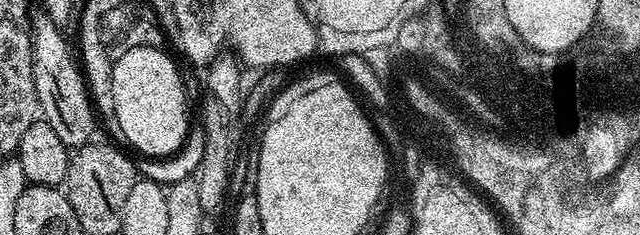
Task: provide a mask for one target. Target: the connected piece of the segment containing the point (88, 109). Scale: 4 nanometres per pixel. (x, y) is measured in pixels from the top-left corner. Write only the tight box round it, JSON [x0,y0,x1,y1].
[30,16,96,147]

